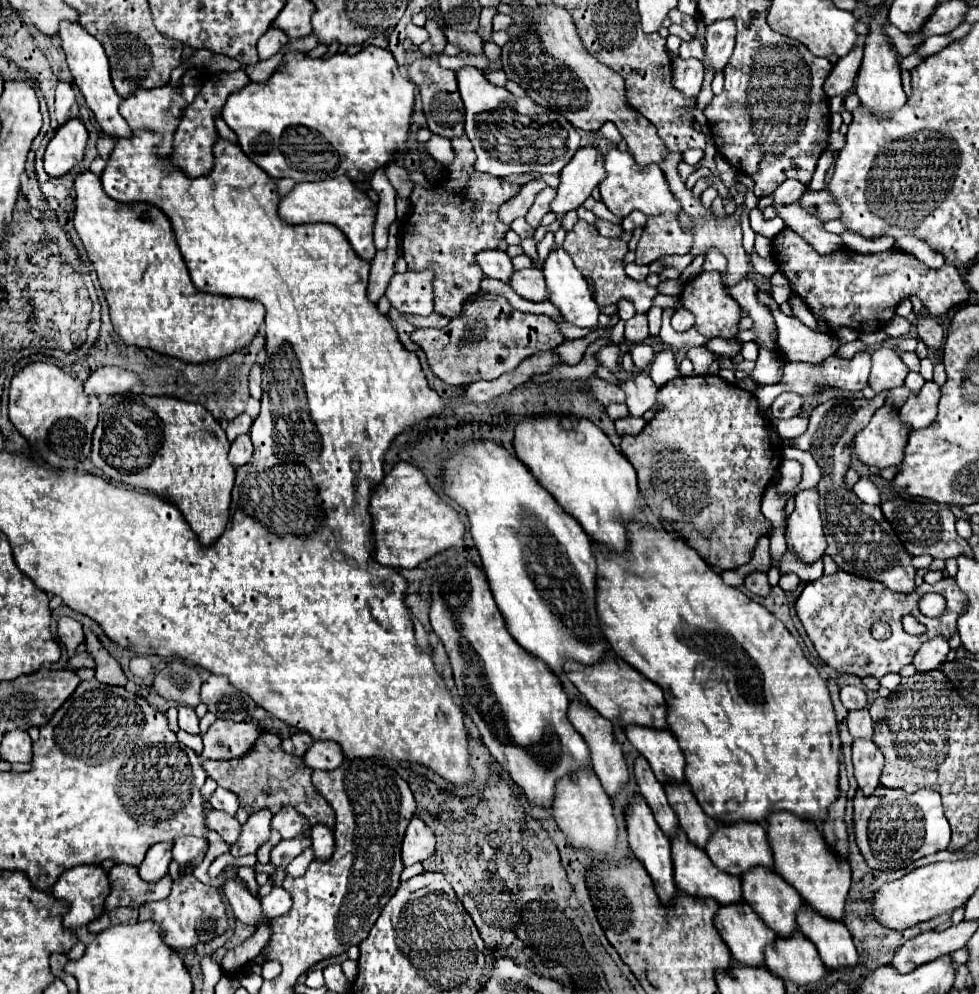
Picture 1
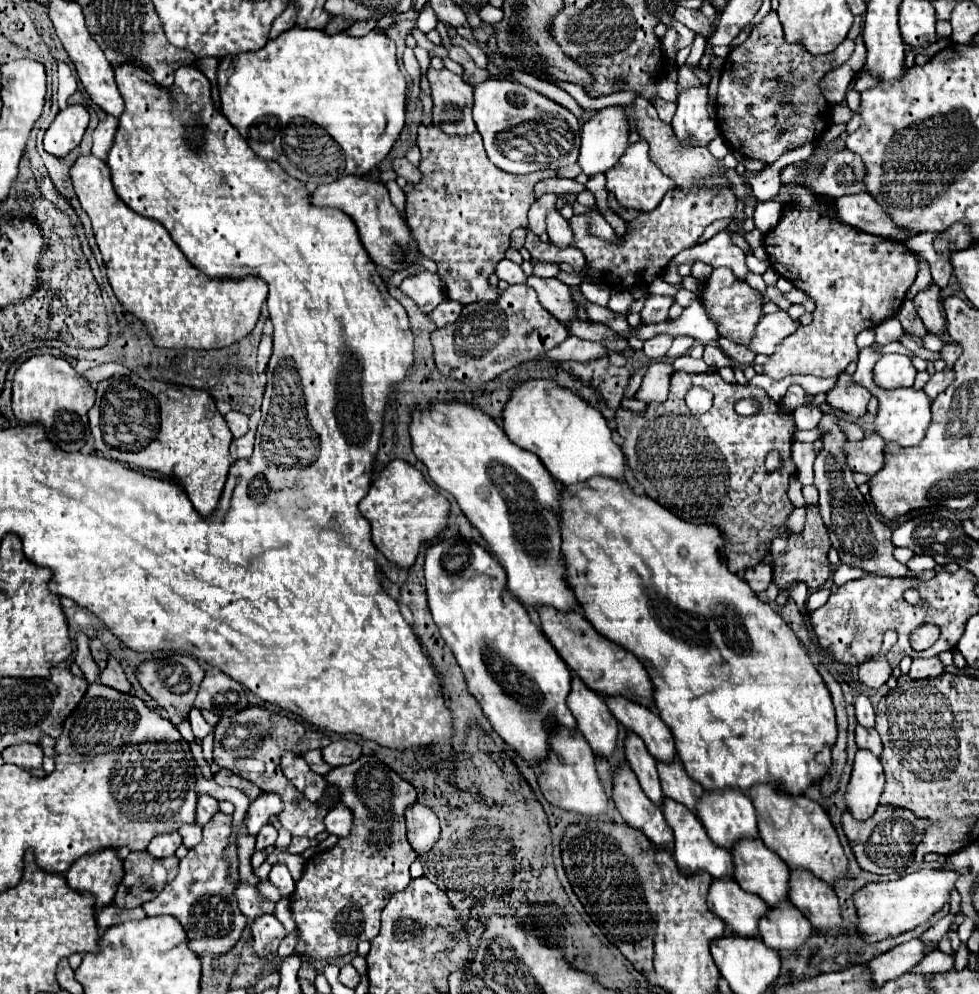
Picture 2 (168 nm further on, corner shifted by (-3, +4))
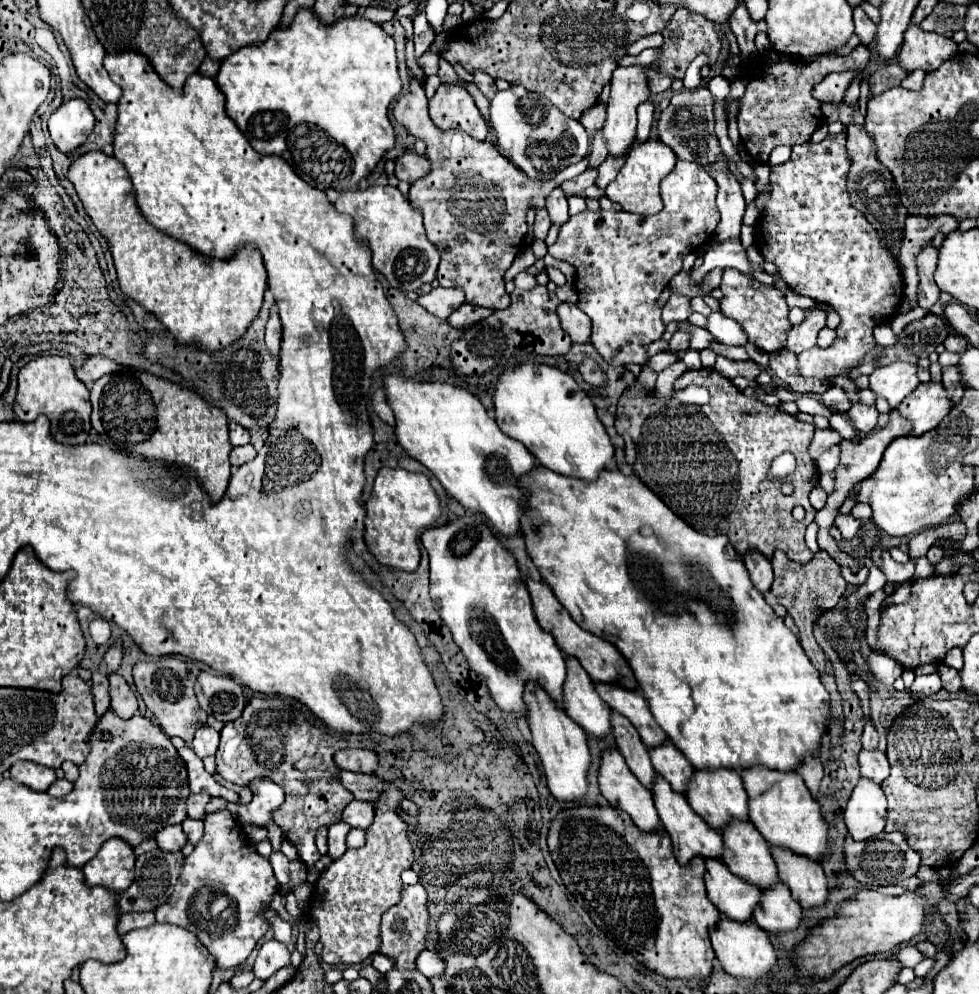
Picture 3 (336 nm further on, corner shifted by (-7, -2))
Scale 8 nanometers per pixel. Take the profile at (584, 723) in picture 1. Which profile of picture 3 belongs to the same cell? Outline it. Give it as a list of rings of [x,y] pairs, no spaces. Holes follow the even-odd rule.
[[[567,658],[567,680],[563,686],[565,692],[565,712],[577,722],[587,734],[603,738],[611,734],[611,708],[603,704],[599,694],[593,688],[595,684],[581,668],[575,658]]]

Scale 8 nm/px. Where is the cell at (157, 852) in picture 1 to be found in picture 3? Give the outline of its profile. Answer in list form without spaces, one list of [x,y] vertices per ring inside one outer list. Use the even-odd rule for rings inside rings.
[[[167,826],[167,828],[159,830],[155,840],[163,852],[179,852],[187,844],[187,838],[185,838],[181,826]]]

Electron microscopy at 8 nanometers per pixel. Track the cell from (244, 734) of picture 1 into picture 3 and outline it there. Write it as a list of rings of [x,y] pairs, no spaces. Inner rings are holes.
[[[253,698],[241,718],[227,722],[221,730],[221,744],[215,754],[217,772],[227,782],[239,786],[249,786],[251,780],[259,778],[269,778],[279,784],[285,790],[285,802],[273,820],[297,848],[301,860],[313,866],[321,856],[315,846],[317,830],[337,824],[341,812],[353,800],[353,794],[337,780],[339,768],[333,762],[333,754],[341,748],[345,748],[343,738],[325,726],[317,728],[311,724],[303,704],[285,698]]]

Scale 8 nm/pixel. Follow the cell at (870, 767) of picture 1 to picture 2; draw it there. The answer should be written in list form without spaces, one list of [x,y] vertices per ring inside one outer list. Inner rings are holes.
[[[859,750],[855,756],[849,786],[843,796],[847,812],[855,820],[861,822],[869,820],[879,806],[883,786],[885,786],[885,776],[879,758],[875,758],[867,750]]]

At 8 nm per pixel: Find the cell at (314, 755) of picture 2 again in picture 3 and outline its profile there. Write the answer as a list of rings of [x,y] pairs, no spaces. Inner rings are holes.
[[[341,770],[339,772],[339,782],[345,784],[345,788],[357,798],[357,800],[377,800],[381,790],[383,790],[383,784],[381,780],[373,774],[353,774],[353,772],[345,772]]]

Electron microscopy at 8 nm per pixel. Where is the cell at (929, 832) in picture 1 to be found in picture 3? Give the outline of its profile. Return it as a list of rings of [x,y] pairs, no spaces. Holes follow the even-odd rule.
[[[881,832],[879,836],[871,838],[871,840],[863,840],[863,842],[857,842],[851,836],[847,836],[845,862],[847,862],[847,868],[853,874],[853,878],[859,880],[861,884],[887,886],[887,884],[895,884],[903,878],[915,876],[921,866],[921,856],[907,844],[907,838],[901,832]]]

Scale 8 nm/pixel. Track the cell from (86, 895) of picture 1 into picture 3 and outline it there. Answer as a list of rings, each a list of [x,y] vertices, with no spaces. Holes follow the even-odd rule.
[[[107,840],[103,848],[83,866],[87,886],[105,886],[111,892],[125,892],[133,880],[135,854],[123,840]]]

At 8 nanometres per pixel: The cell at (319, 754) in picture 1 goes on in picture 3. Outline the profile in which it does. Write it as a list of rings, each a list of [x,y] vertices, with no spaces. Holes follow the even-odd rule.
[[[345,748],[345,750],[339,750],[333,758],[341,770],[363,772],[363,774],[373,774],[377,770],[377,754],[373,750]]]

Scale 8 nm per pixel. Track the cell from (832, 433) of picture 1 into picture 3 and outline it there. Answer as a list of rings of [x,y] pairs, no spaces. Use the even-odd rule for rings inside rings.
[[[837,514],[835,526],[839,528],[843,540],[853,540],[853,536],[857,536],[861,530],[861,520],[853,518],[851,514]]]

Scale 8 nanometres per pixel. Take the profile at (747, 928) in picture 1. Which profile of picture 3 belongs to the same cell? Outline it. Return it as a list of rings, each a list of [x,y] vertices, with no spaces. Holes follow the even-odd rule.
[[[707,860],[705,886],[715,908],[735,922],[749,922],[763,896],[759,888],[727,872],[727,866],[719,860]]]

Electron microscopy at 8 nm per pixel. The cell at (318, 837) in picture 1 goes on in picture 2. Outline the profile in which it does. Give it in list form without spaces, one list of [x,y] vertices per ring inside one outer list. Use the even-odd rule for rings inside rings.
[[[337,802],[331,812],[325,816],[325,826],[329,834],[337,834],[337,836],[347,836],[351,826],[353,826],[353,814],[347,806],[343,806],[343,802]]]

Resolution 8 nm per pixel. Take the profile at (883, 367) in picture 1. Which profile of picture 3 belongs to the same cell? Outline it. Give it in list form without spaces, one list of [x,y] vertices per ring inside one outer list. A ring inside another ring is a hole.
[[[893,362],[889,366],[877,368],[869,376],[869,388],[877,396],[883,396],[891,408],[897,408],[911,392],[915,392],[917,386],[919,378],[915,364]]]

